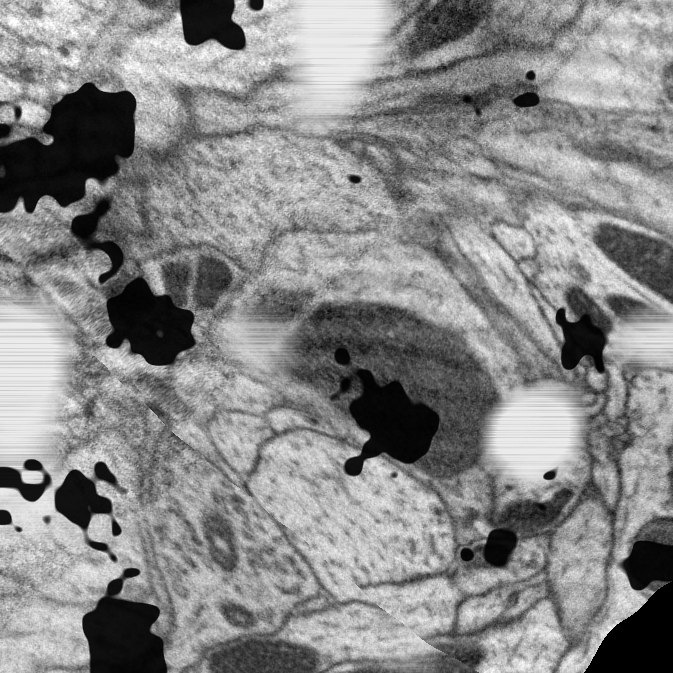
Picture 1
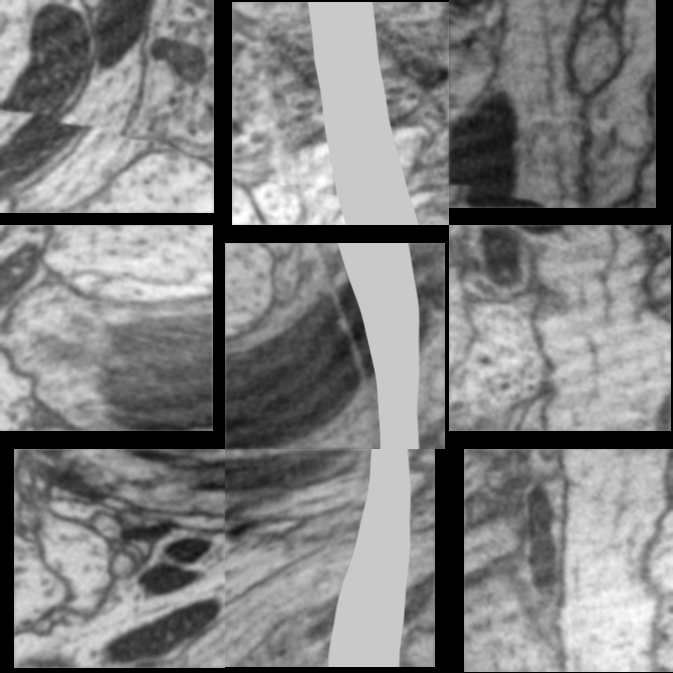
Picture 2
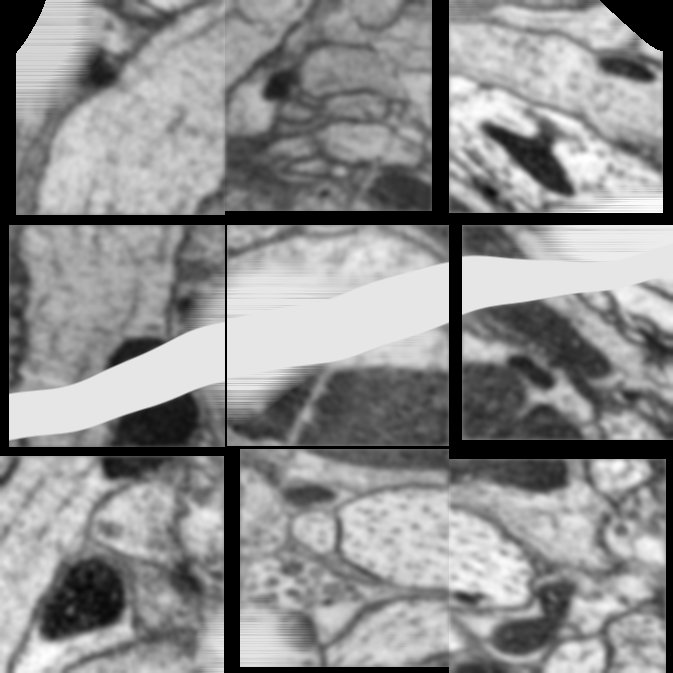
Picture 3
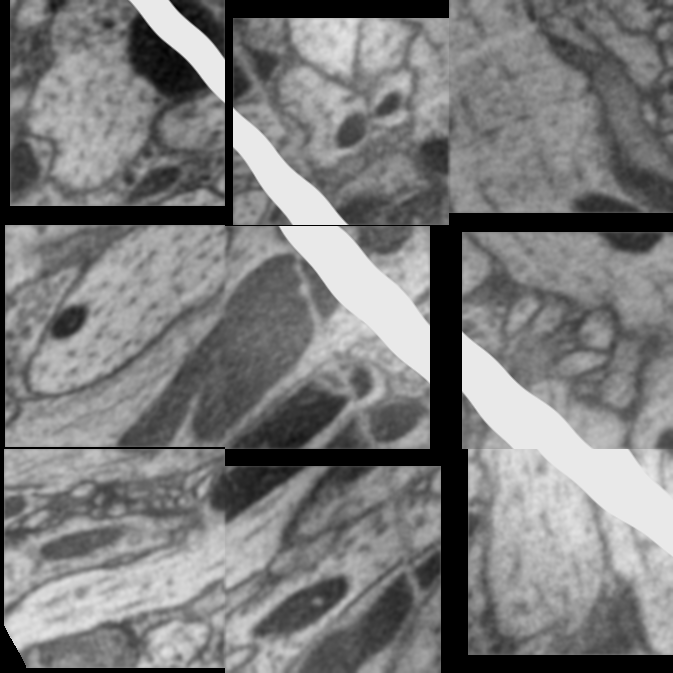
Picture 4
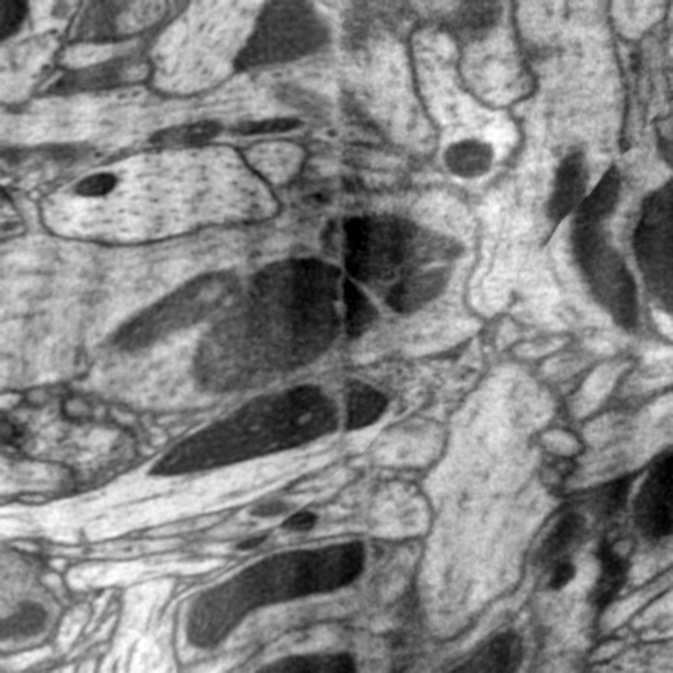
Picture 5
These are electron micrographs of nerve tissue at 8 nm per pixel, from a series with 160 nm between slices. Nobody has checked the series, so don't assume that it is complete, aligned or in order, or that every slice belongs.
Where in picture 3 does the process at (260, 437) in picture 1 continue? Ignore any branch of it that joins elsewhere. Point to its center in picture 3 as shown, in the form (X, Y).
(317, 531)

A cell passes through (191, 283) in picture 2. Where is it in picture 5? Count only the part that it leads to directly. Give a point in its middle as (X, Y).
(148, 193)

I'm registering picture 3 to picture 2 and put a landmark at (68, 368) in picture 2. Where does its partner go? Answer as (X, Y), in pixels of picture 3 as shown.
(551, 422)

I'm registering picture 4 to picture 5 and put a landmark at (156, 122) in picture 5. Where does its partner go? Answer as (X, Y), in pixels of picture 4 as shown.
(91, 196)

